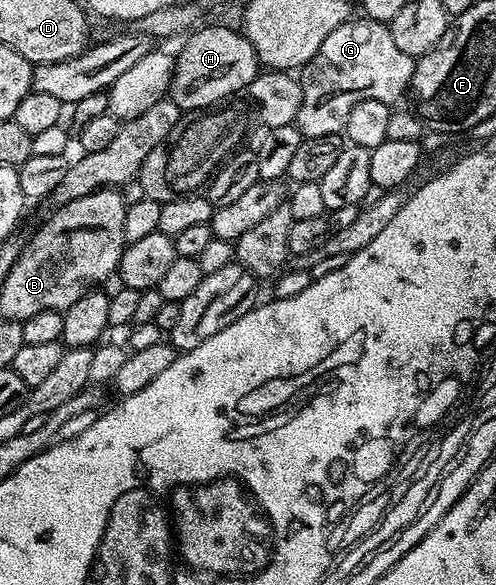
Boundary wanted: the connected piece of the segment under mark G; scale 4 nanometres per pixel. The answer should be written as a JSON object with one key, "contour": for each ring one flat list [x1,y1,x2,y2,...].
{"contour":[[351,18,346,20,328,38,324,38,320,50,306,64,300,72,300,95,298,97,298,115,296,127,303,137,328,136,337,137,346,127,348,110,356,106,356,102,375,100,394,106,402,95,407,95,410,83,414,77,415,57,404,54,404,50,396,47,396,41,392,39,389,27,375,20,365,18]]}

